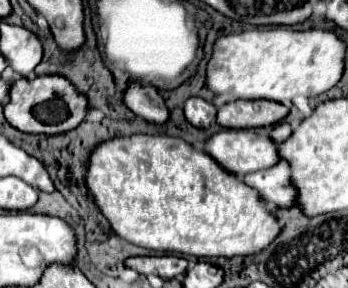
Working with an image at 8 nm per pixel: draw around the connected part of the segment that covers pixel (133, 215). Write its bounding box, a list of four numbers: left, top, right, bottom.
[85,135,279,257]

